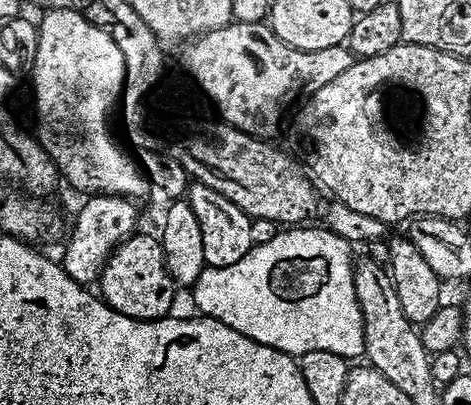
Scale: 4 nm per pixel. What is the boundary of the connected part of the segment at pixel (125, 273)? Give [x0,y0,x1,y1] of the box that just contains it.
[100,234,176,320]

